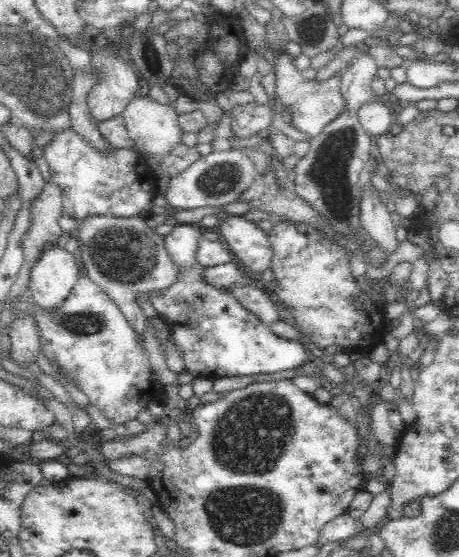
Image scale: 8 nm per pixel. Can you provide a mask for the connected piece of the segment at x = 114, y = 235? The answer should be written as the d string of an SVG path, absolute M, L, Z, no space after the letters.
M94 214L77 220L71 234L78 240L76 256L83 274L119 306L132 326L142 331L147 318L138 298L147 294L150 301L154 300L166 290L172 290L190 272L180 267L174 255L170 255L166 236L158 234L155 229L146 224L146 216L132 218Z

